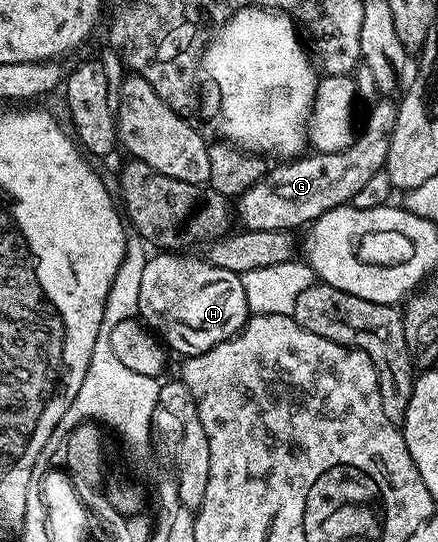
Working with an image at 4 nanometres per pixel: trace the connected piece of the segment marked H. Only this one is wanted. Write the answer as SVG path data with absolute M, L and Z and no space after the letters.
M153 253L142 272L142 288L138 288L139 317L149 330L159 335L169 351L177 350L180 356L201 354L222 344L242 329L250 317L241 275L226 272L226 268L218 268L203 257L190 258L186 254L189 253Z

